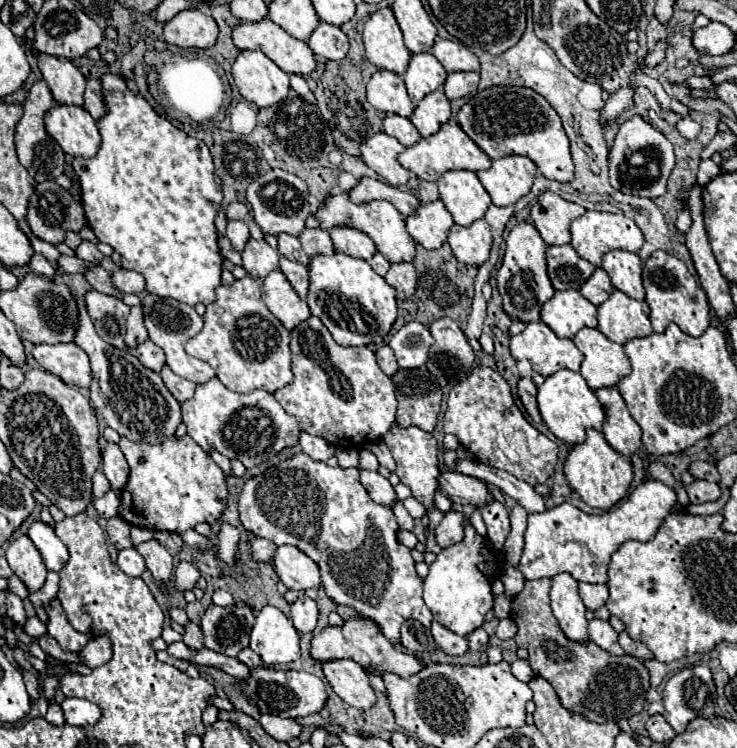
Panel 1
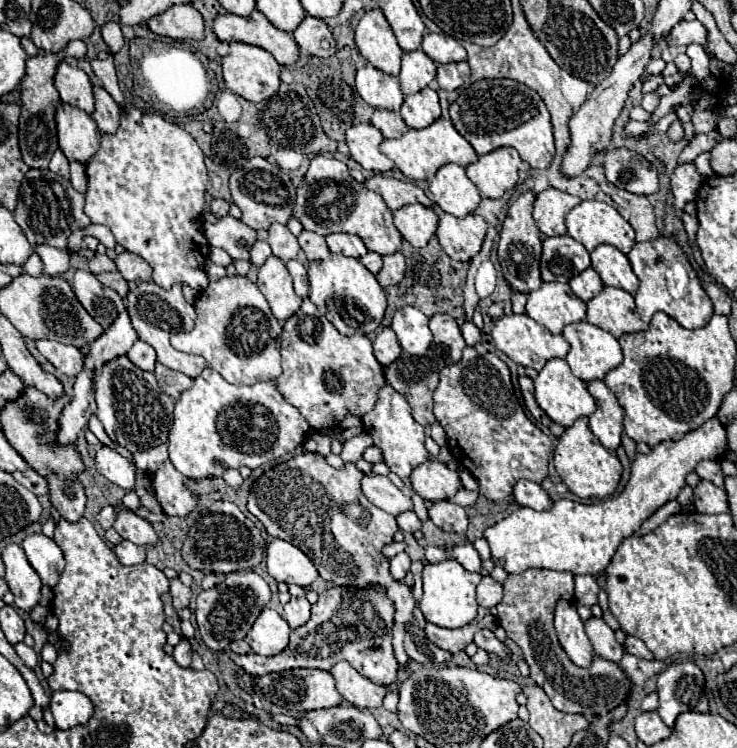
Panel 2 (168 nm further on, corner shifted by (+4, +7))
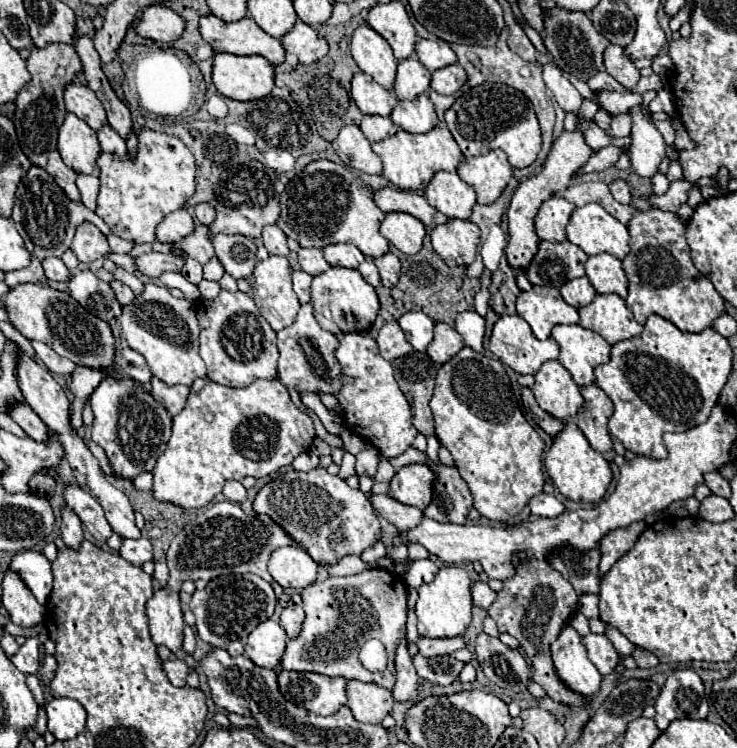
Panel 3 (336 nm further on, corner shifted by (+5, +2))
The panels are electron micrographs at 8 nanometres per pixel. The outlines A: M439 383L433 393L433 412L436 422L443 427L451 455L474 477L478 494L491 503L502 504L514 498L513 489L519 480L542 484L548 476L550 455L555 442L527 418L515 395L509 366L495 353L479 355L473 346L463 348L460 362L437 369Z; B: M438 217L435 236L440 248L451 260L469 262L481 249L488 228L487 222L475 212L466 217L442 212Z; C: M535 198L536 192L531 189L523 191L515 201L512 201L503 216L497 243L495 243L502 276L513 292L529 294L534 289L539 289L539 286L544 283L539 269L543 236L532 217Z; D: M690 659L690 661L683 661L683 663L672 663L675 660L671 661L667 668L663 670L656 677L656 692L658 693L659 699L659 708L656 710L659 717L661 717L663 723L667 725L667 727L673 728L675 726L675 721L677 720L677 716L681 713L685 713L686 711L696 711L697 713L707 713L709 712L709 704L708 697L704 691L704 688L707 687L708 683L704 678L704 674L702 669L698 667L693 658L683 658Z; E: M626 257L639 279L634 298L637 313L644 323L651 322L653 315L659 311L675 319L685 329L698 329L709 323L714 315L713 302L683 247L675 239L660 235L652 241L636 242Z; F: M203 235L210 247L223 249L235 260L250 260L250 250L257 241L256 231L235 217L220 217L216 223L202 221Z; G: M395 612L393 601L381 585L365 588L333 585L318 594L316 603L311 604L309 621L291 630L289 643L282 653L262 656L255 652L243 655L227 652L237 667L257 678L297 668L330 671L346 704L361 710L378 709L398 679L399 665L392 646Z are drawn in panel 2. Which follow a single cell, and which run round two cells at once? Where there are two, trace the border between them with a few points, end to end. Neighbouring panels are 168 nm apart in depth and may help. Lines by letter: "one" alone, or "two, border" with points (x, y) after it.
A: one
B: one
C: one
D: one
E: one
F: one
G: two, border (330, 670), (337, 662), (345, 660), (370, 680), (390, 687)

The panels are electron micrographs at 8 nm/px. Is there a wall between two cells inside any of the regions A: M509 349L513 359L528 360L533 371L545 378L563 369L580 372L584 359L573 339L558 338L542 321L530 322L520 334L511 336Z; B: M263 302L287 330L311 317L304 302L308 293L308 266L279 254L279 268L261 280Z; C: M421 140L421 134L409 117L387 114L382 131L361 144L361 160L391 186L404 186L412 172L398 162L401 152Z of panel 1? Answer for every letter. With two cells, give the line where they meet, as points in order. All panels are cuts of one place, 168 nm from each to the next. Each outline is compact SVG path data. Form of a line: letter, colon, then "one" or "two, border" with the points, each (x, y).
A: one
B: two, border (278, 268), (294, 291), (303, 300)
C: two, border (382, 131), (392, 135), (405, 147)

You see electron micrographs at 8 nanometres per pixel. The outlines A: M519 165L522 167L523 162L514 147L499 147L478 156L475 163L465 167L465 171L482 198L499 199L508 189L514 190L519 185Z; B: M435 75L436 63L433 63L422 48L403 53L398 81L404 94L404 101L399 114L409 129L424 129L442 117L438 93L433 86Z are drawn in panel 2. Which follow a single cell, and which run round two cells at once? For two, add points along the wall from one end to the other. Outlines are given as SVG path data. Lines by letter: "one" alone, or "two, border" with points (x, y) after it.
A: one
B: two, border (432, 85), (424, 86), (417, 92), (404, 96)

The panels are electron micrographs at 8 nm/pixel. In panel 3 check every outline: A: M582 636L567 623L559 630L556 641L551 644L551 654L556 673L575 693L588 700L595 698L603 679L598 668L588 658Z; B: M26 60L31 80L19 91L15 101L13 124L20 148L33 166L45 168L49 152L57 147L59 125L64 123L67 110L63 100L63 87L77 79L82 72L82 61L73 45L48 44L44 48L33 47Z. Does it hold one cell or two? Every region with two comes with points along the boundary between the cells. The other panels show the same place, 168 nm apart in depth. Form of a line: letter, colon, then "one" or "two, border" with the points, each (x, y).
A: one
B: one

